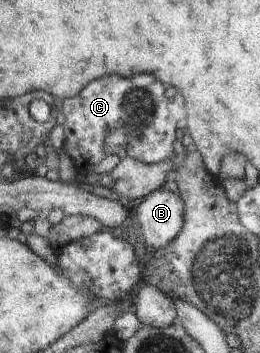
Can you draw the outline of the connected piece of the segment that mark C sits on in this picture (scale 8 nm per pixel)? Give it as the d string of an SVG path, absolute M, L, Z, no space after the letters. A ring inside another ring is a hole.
M120 75L114 77L104 77L100 81L94 81L92 85L88 85L88 89L84 89L79 96L68 98L64 104L65 121L65 141L64 148L74 158L77 163L77 169L80 172L98 173L98 175L106 175L112 173L122 163L122 157L116 153L108 153L106 151L106 139L112 131L124 129L126 137L128 137L128 145L126 145L125 155L136 161L142 161L146 164L156 164L162 161L173 161L174 159L174 133L176 133L176 121L170 119L168 113L168 101L164 97L164 85L160 85L160 81L154 75L136 75L136 77L128 77L122 79Z

